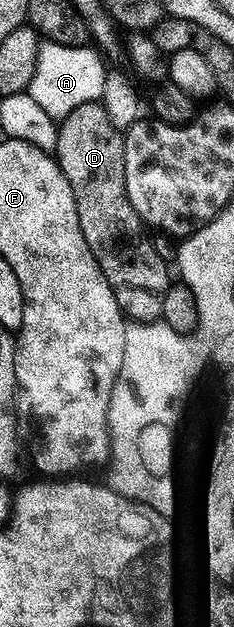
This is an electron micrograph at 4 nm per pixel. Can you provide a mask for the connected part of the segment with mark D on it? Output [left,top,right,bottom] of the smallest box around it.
[53,102,172,325]

